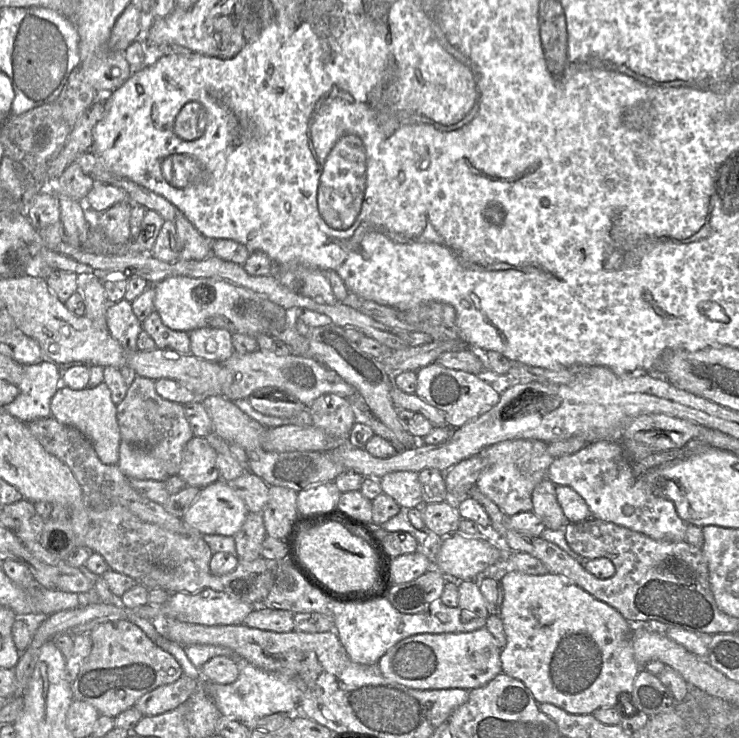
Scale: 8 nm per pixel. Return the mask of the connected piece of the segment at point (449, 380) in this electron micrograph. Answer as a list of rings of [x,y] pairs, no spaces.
[[[433,363],[417,371],[416,395],[442,411],[446,423],[457,429],[490,410],[500,399],[501,391],[489,381],[465,371],[446,368]]]

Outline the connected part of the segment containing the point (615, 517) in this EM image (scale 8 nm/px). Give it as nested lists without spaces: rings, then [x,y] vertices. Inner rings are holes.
[[[597,441],[574,454],[555,458],[548,469],[547,479],[555,485],[575,490],[587,503],[591,517],[655,540],[685,541],[688,524],[679,517],[672,501],[655,496],[643,475],[634,473],[627,452],[619,442]]]

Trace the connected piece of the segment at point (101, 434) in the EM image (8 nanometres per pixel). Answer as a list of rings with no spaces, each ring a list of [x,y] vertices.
[[[102,382],[94,388],[86,387],[82,390],[73,390],[63,385],[52,397],[50,407],[51,415],[58,422],[78,429],[92,442],[103,464],[118,463],[122,439],[117,422],[117,405],[111,399],[111,391],[107,384]]]

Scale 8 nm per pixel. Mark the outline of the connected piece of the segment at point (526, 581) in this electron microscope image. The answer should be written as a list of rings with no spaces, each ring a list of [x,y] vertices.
[[[510,571],[502,578],[501,583],[504,589],[504,600],[499,617],[503,622],[507,638],[507,644],[500,654],[502,672],[523,682],[531,691],[537,703],[550,703],[570,714],[585,715],[592,714],[600,708],[617,707],[622,695],[631,696],[635,677],[641,668],[634,658],[633,624],[628,622],[616,609],[596,599],[581,587],[557,574],[528,575],[518,571]]]

